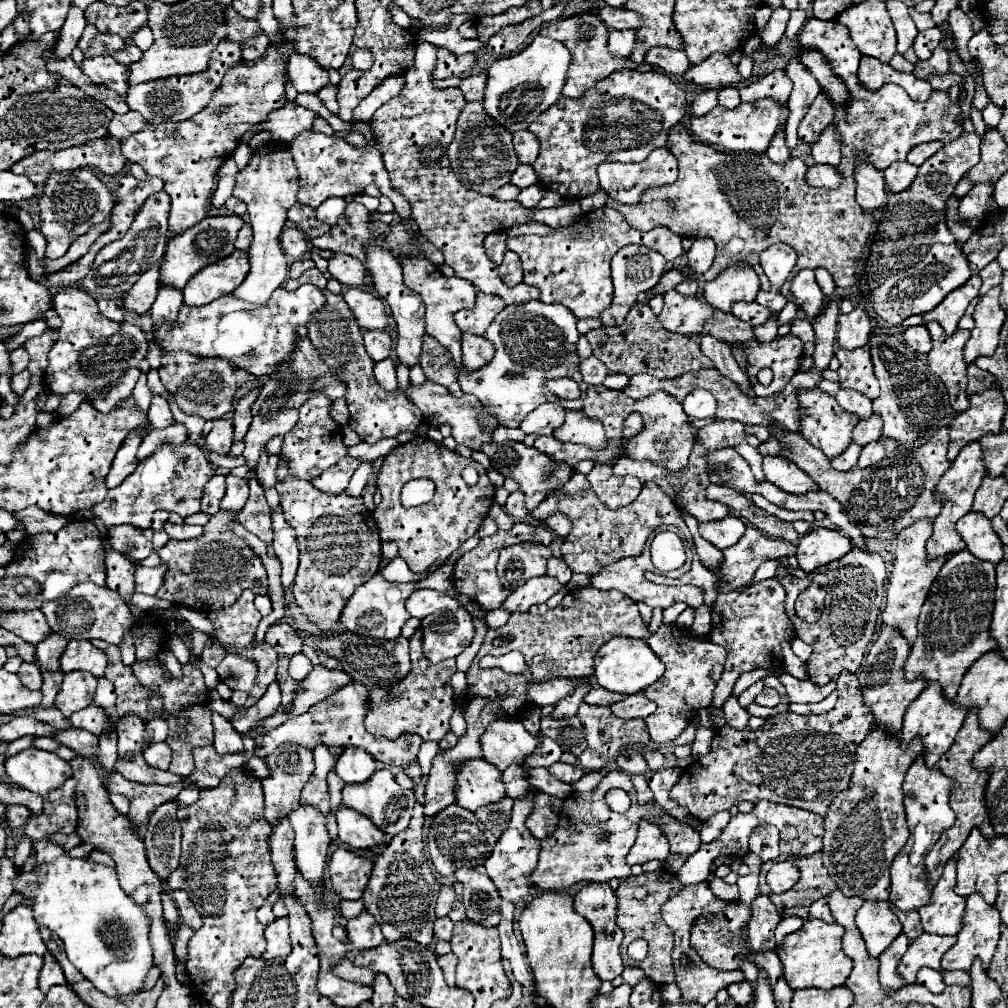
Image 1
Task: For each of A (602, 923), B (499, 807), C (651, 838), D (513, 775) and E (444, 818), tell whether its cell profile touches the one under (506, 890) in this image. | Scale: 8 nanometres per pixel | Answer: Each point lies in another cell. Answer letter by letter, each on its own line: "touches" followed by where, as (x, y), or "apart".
A: apart
B: touches (509, 820)
C: apart
D: touches (524, 796)
E: touches (489, 855)

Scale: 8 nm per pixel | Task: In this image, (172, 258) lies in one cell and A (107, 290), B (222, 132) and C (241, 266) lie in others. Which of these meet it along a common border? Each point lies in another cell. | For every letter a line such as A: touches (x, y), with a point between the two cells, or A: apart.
A: touches (165, 248)
B: touches (191, 227)
C: touches (206, 266)

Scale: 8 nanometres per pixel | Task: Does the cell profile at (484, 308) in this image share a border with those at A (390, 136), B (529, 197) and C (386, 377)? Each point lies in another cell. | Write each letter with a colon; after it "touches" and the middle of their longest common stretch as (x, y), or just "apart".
A: touches (494, 295)
B: apart
C: apart

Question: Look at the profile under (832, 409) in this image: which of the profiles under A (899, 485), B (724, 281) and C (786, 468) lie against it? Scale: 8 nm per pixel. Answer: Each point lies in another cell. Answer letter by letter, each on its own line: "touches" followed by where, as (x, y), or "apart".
A: touches (814, 446)
B: apart
C: apart

